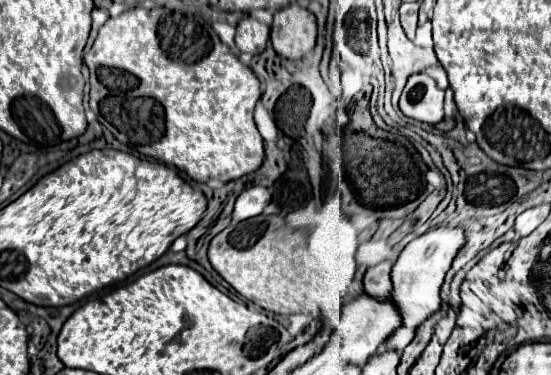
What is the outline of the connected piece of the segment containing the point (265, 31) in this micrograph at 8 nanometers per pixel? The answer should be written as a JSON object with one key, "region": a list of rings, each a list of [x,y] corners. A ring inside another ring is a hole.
{"region":[[[245,17],[239,21],[235,45],[241,53],[259,55],[265,51],[267,41],[269,41],[269,25],[259,23],[255,17]]]}

